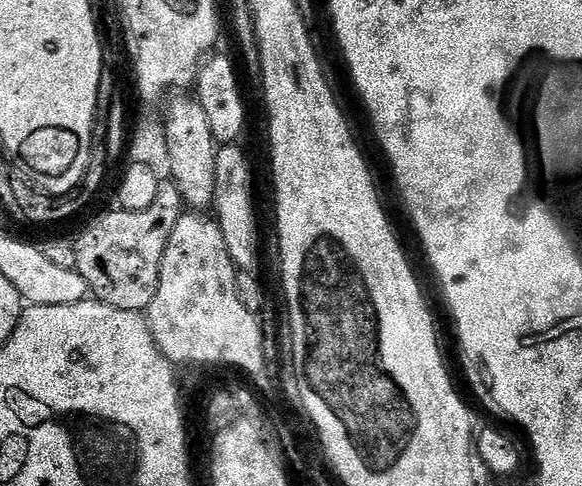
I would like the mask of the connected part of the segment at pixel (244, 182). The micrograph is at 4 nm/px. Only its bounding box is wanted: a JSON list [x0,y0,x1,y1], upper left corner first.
[215,144,257,271]

